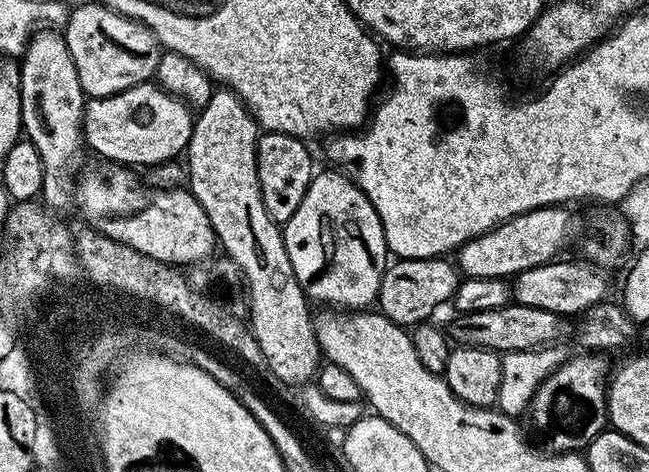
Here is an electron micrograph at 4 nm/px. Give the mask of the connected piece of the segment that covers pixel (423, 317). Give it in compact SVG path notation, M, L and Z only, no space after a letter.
M432 257L393 261L384 271L377 296L378 310L388 320L403 328L413 328L429 321L434 310L451 301L462 281L459 267L447 260L445 257Z

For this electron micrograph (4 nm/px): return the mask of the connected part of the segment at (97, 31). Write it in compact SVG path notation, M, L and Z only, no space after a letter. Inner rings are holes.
M96 2L96 4L84 4L81 8L71 9L70 15L67 17L66 25L68 24L68 29L63 29L62 35L65 40L66 46L69 48L70 57L74 60L74 65L76 65L78 70L78 78L81 79L81 88L84 91L85 97L95 98L98 96L113 96L119 92L125 92L130 90L134 86L139 84L149 83L156 75L156 67L160 62L162 55L162 45L151 30L146 27L145 24L140 24L137 20L132 20L128 16L123 16L121 12L116 12L112 8L107 8L102 2Z

